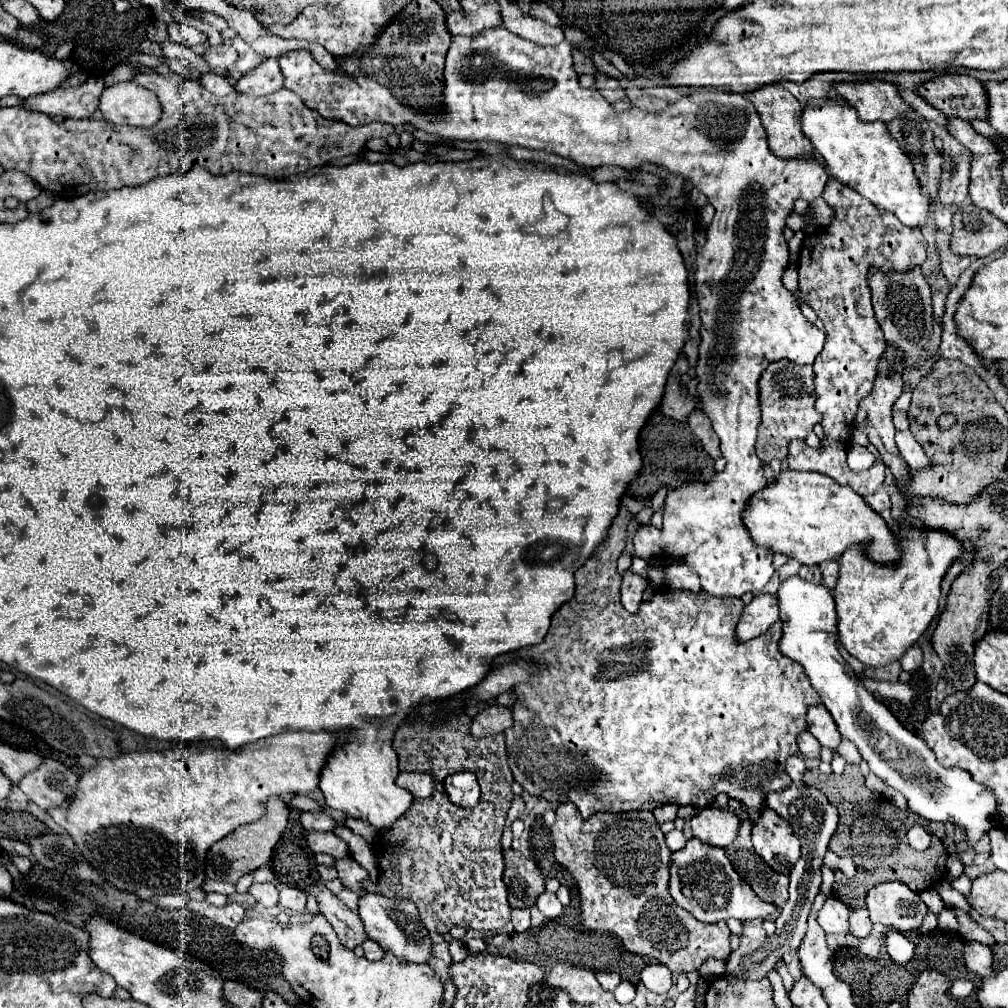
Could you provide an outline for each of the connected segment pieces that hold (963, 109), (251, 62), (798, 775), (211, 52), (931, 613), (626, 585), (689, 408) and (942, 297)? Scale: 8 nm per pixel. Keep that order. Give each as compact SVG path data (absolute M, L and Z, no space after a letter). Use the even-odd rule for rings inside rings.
M944 74L918 88L920 96L936 110L960 120L986 120L988 96L986 88L974 76Z
M234 38L234 48L238 50L239 60L235 64L235 67L244 74L248 70L252 69L252 66L261 64L266 58L257 54L252 48L246 46L240 38Z
M790 756L788 762L786 762L786 774L796 782L796 780L802 780L804 776L804 770L806 770L806 764L798 758L798 756Z
M218 44L218 46L208 46L202 54L202 58L212 66L222 66L222 68L232 68L232 64L236 62L236 50L232 46L226 44Z
M902 524L896 534L902 546L902 560L896 566L870 562L860 546L848 548L838 560L838 584L832 590L840 618L838 642L866 668L886 666L900 660L902 654L926 632L938 612L940 582L952 560L962 552L962 544L940 530L912 530Z
M626 570L622 574L622 588L620 588L620 602L622 606L634 614L642 602L642 594L644 594L644 588L648 586L648 580L644 576L638 576L634 574L632 570Z
M684 356L678 358L678 362L674 364L672 372L670 372L670 378L668 378L668 384L666 384L666 394L662 398L662 404L660 404L660 410L664 416L672 418L672 420L680 420L680 422L686 422L688 416L696 410L696 400L692 394L686 394L680 390L680 376L688 370L688 362Z
M938 291L933 293L932 295L932 306L934 310L934 320L936 323L940 324L940 316L944 311L945 301L946 301L946 294L944 292Z

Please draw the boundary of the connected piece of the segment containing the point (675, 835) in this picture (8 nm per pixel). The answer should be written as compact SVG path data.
M672 830L672 832L668 832L666 834L666 844L668 844L668 848L672 850L672 852L676 852L676 850L680 850L680 848L684 848L684 844L686 844L686 838L684 838L684 834L680 832L680 830Z

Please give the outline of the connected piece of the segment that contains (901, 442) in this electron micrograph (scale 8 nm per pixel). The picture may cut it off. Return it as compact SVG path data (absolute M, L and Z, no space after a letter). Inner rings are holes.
M910 430L904 432L896 432L896 446L902 454L902 458L908 462L908 466L912 470L920 470L930 466L930 458L924 454L924 450L920 448L920 444L914 440Z

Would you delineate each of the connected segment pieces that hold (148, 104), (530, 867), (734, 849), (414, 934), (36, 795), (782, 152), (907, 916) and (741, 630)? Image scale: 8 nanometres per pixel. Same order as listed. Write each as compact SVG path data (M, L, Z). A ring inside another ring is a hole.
M132 80L106 86L100 96L100 110L108 122L128 126L152 126L162 114L156 94Z
M516 850L504 852L504 884L508 888L510 908L530 908L544 892L540 868Z
M744 820L738 832L738 838L732 846L726 848L726 856L732 862L734 870L752 886L752 890L764 900L782 908L788 900L788 882L784 874L774 872L760 856L756 856L750 842L752 820Z
M368 892L368 894L360 896L360 900L358 900L358 916L364 922L366 934L374 942L380 942L384 950L390 950L408 962L428 962L432 942L430 942L428 930L424 928L424 924L420 920L418 908L410 900L394 900L394 898L382 896L382 894Z
M42 758L42 764L28 772L18 782L18 788L28 796L28 800L46 810L48 806L66 802L76 788L76 780L78 776L64 764L52 758Z
M772 84L772 88L760 88L760 92L748 92L746 98L760 112L760 120L762 120L762 126L766 130L768 146L778 158L782 158L782 160L800 160L800 158L812 158L814 156L814 148L812 148L810 140L804 138L802 128L800 128L800 110L802 110L802 106L788 90L782 88L782 84Z
M902 882L876 884L866 894L866 908L874 924L896 928L900 932L920 928L928 908L920 896Z
M758 594L748 606L736 624L736 640L748 642L764 634L774 622L778 622L778 604L772 594Z

